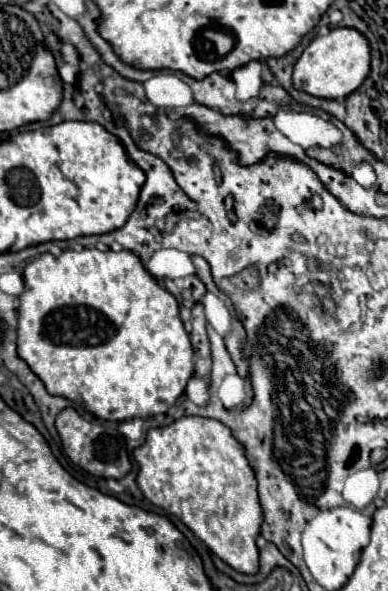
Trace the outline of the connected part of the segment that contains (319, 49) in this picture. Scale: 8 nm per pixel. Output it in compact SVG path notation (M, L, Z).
M332 28L324 36L316 36L306 50L302 52L300 60L294 66L294 86L318 98L346 98L352 94L370 72L370 42L362 32L356 28Z

